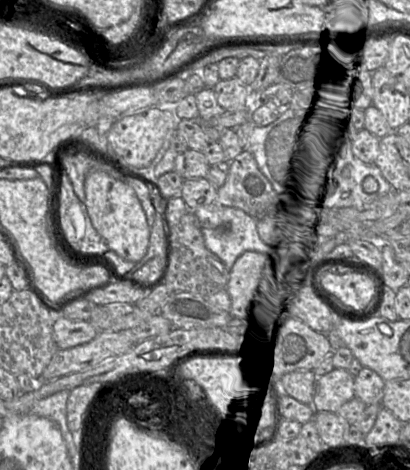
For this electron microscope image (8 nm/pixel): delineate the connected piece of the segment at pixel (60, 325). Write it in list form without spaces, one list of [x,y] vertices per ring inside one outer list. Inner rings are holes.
[[[57,314],[53,326],[54,340],[59,350],[65,350],[90,342],[98,330],[90,321],[73,321]]]

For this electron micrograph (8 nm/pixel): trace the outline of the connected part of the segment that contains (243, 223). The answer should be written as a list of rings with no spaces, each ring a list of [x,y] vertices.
[[[215,202],[193,211],[200,222],[206,247],[224,262],[228,270],[246,251],[255,251],[266,256],[276,257],[277,261],[281,263],[281,251],[260,237],[257,219],[243,210]]]

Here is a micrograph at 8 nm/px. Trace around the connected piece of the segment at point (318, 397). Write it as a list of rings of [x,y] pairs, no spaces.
[[[333,369],[316,382],[312,407],[315,412],[337,412],[355,397],[354,376],[347,369]]]

